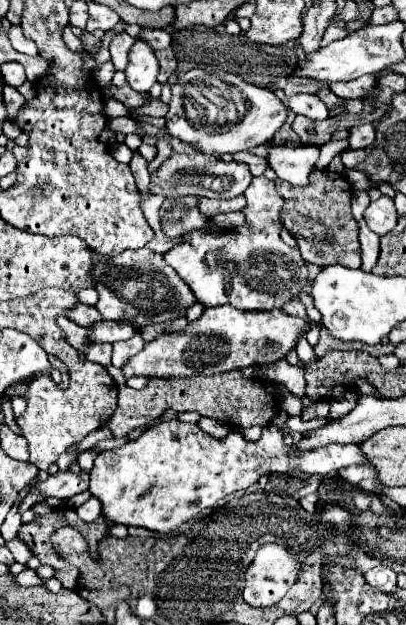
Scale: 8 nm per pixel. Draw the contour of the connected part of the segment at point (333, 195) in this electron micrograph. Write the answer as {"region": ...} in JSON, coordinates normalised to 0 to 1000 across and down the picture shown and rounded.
{"region":[[[783,270],[764,283],[759,299],[724,299],[704,290],[680,286],[680,299],[700,315],[700,334],[690,338],[690,354],[709,373],[729,382],[744,411],[759,421],[808,427],[837,421],[852,427],[887,427],[887,386],[882,360],[862,347],[862,293],[837,277],[813,277],[808,270]]]}

